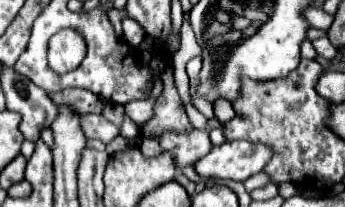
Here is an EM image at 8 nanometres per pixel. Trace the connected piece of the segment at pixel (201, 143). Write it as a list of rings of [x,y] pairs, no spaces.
[[[194,130],[190,134],[166,132],[160,142],[144,138],[140,152],[144,154],[144,158],[154,158],[156,154],[168,152],[174,158],[176,168],[184,168],[198,162],[204,154],[208,154],[210,148],[212,142],[208,138],[208,130]]]

